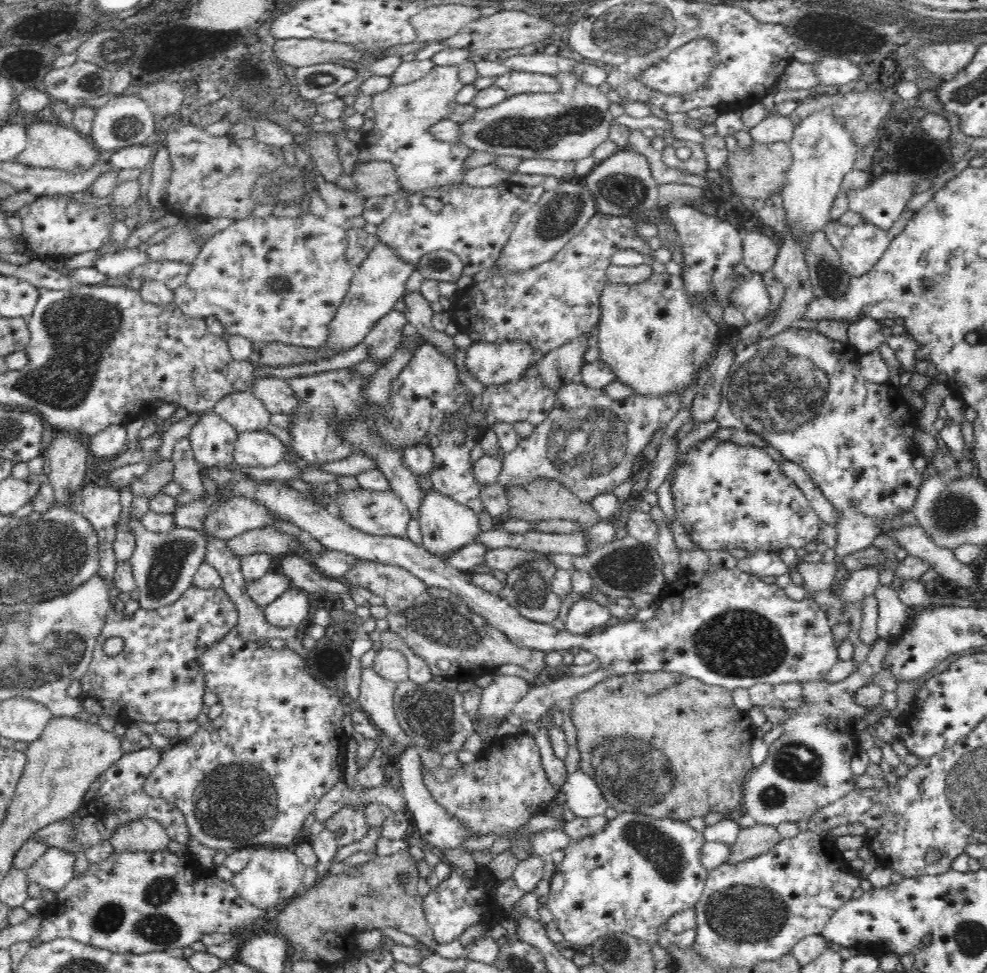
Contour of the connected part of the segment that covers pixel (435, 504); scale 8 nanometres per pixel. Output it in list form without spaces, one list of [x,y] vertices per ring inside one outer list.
[[[434,488],[424,491],[419,508],[419,522],[424,548],[428,552],[440,556],[475,541],[475,536],[482,531],[479,516],[471,508],[452,500],[449,496],[444,496]]]

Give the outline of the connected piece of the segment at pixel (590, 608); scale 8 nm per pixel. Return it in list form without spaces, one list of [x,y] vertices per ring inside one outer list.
[[[581,598],[571,606],[565,620],[565,629],[576,636],[590,635],[590,630],[606,628],[610,617],[608,607],[600,605],[592,598]]]

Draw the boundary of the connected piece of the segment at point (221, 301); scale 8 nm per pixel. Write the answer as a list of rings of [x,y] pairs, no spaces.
[[[303,213],[297,217],[248,217],[235,220],[208,240],[192,264],[185,285],[174,290],[174,305],[195,319],[214,316],[225,331],[252,342],[281,342],[320,348],[328,340],[328,327],[348,295],[356,269],[348,264],[347,225],[326,222],[324,217]]]

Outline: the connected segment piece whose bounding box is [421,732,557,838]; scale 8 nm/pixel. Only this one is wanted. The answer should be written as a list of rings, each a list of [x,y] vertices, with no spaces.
[[[522,732],[494,738],[492,744],[483,750],[480,758],[476,759],[474,763],[464,764],[462,768],[448,770],[440,766],[434,769],[427,768],[428,765],[429,762],[423,761],[421,772],[432,797],[448,813],[452,813],[456,819],[470,828],[476,838],[488,834],[493,834],[494,838],[498,838],[504,832],[512,831],[515,828],[521,829],[532,816],[547,812],[548,805],[557,796],[557,792],[552,787],[543,768],[541,751],[536,745],[535,738]]]

